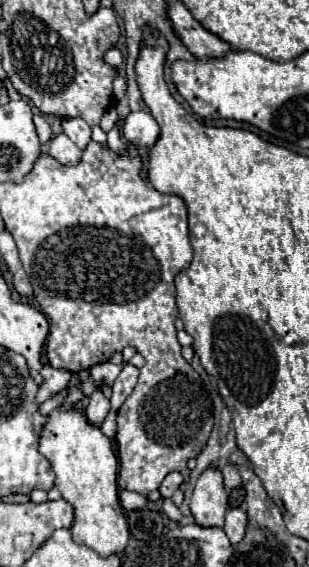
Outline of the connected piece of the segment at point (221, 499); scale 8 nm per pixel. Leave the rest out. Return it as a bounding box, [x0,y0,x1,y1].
[190,469,228,527]

